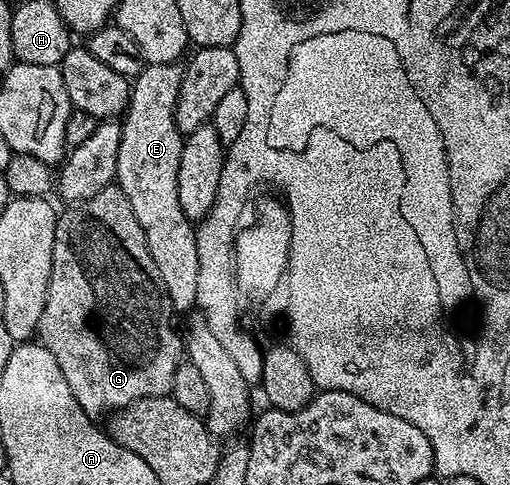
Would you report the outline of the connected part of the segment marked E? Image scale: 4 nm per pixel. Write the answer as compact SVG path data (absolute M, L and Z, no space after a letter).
M179 63L144 64L131 81L131 98L121 117L123 130L115 172L119 189L125 191L133 215L137 215L141 231L145 231L149 255L153 255L153 263L161 271L163 292L176 314L186 314L196 308L199 288L196 226L181 211L181 199L177 199L177 167L181 167L184 134L175 126L175 108L183 71L184 66Z

